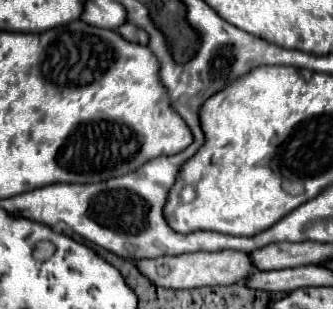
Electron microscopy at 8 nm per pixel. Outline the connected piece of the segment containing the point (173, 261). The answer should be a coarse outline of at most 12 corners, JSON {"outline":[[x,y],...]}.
{"outline":[[237,250],[143,258],[163,288],[237,284],[253,270]]}

